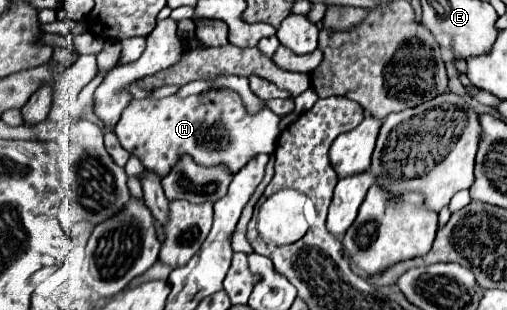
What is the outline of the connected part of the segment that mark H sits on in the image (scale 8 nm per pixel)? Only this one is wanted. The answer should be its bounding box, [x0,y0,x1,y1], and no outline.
[114,89,280,177]

